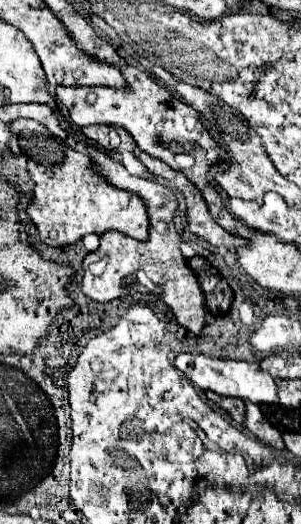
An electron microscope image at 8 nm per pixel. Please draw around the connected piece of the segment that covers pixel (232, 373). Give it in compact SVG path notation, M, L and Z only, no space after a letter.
M180 353L174 359L174 365L200 389L204 391L214 391L218 395L226 395L226 397L240 397L240 399L248 399L256 405L260 403L276 403L278 395L276 395L276 383L272 379L272 375L266 375L266 371L262 371L258 367L258 363L248 363L248 361L234 361L234 359L212 359L206 355L194 355L194 353Z

